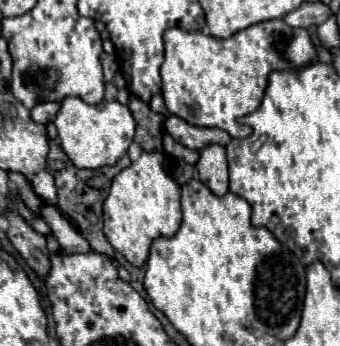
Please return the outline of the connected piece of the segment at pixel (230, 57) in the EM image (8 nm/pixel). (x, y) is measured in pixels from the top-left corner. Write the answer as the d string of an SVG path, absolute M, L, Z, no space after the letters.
M283 19L251 25L229 39L211 37L207 25L195 33L167 29L163 39L165 61L161 65L161 95L167 111L189 125L217 127L231 137L249 137L253 133L241 119L261 105L271 71L299 71L319 61L309 31L285 25Z

